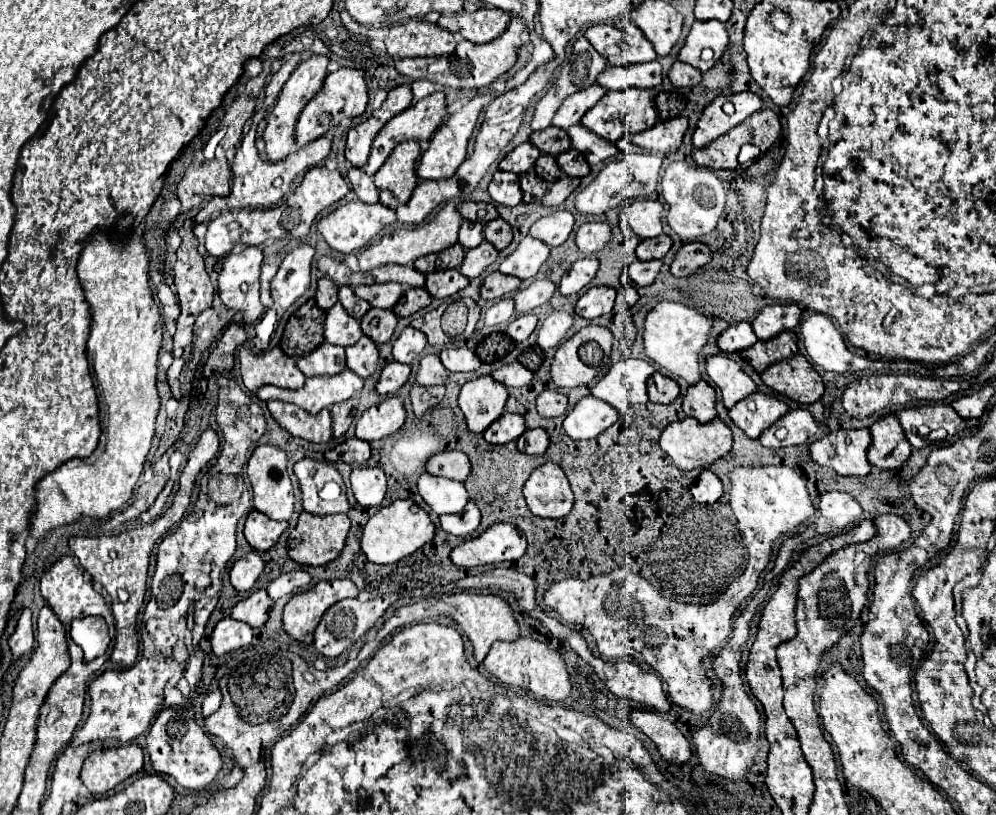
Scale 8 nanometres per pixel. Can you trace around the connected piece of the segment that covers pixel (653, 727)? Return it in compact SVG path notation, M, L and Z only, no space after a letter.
M631 711L631 721L657 745L665 761L675 765L683 765L685 761L689 761L689 741L667 717L653 711Z

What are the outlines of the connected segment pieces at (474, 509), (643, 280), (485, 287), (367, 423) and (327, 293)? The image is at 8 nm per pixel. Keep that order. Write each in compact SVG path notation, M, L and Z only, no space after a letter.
M469 501L461 513L441 515L441 527L451 535L461 535L461 537L473 533L479 527L479 521L481 521L481 511L473 501Z
M653 259L653 261L635 261L627 267L627 273L631 277L631 281L635 285L651 285L655 281L655 277L659 275L661 269L661 261Z
M491 273L485 277L483 285L481 285L481 297L483 299L499 299L505 295L511 295L519 289L521 279L511 277L511 275L503 275L503 273Z
M389 397L381 401L379 405L373 405L367 409L361 419L357 421L355 435L363 441L375 441L383 439L391 433L395 433L405 423L405 407L401 397Z
M321 277L317 281L317 293L315 293L315 301L321 309L331 309L335 303L337 303L337 291L339 287L327 279L327 277Z

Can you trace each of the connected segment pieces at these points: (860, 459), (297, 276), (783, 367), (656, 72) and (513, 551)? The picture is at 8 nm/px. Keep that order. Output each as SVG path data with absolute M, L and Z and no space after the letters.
M841 429L815 441L809 447L809 453L815 463L831 467L839 475L865 477L871 473L871 465L867 461L869 441L869 429Z
M301 245L287 253L283 259L277 275L271 281L271 297L273 297L273 309L281 317L287 307L301 297L309 285L309 273L311 273L311 261L313 261L315 249L309 245Z
M795 355L787 361L779 361L761 373L761 379L775 393L785 395L797 403L815 403L823 395L823 379L813 365L803 357Z
M649 61L641 65L625 65L625 67L613 67L607 65L607 69L599 75L597 83L605 89L629 89L629 87L657 87L661 85L661 63Z
M497 523L475 539L463 541L451 551L451 561L457 567L493 565L503 561L517 561L525 553L527 541L515 525Z

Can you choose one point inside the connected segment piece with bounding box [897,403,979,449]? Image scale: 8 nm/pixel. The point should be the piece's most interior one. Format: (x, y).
(917, 422)

